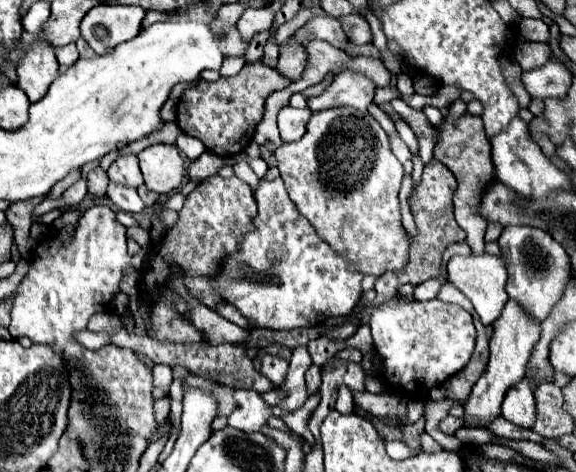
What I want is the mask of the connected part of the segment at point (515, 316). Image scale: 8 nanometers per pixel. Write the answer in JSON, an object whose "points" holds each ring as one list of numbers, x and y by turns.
{"points":[[509,299,501,317,493,323,493,337,489,341,491,347,491,357,487,363,485,373,481,379,475,383,467,403,465,403,465,423,471,423,473,419,481,421,491,421,501,415,501,403,505,397,505,391,513,387,513,383,521,381,525,377,525,367,531,359,533,347,537,345,541,337,541,323,525,311,515,299]]}

